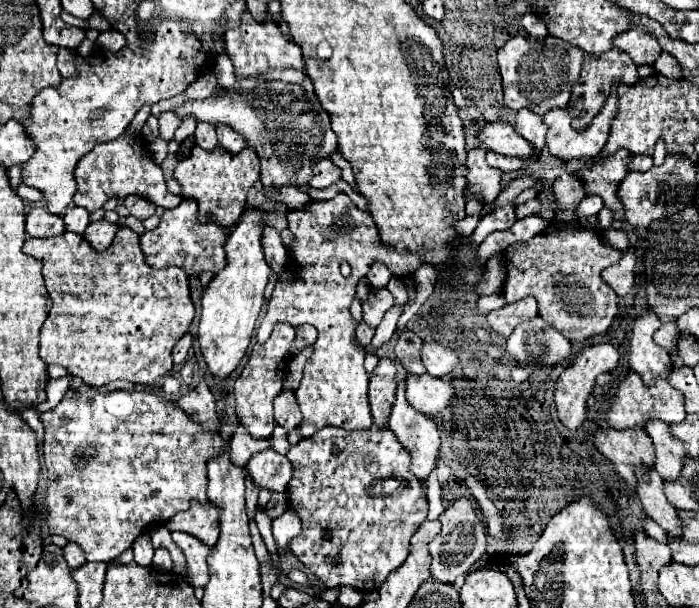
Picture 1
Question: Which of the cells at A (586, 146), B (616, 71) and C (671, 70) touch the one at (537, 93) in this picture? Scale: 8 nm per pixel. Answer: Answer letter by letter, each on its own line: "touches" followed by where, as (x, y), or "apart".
A: touches (552, 109)
B: touches (575, 80)
C: apart

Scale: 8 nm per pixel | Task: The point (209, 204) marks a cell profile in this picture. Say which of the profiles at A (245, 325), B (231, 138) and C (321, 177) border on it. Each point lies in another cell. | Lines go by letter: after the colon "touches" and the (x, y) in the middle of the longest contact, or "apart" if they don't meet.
A: touches (240, 218)
B: touches (232, 153)
C: apart

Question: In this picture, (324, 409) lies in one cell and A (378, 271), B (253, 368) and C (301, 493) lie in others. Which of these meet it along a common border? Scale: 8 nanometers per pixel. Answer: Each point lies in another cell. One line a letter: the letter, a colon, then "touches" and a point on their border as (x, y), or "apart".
A: touches (381, 263)
B: touches (274, 327)
C: touches (337, 427)

